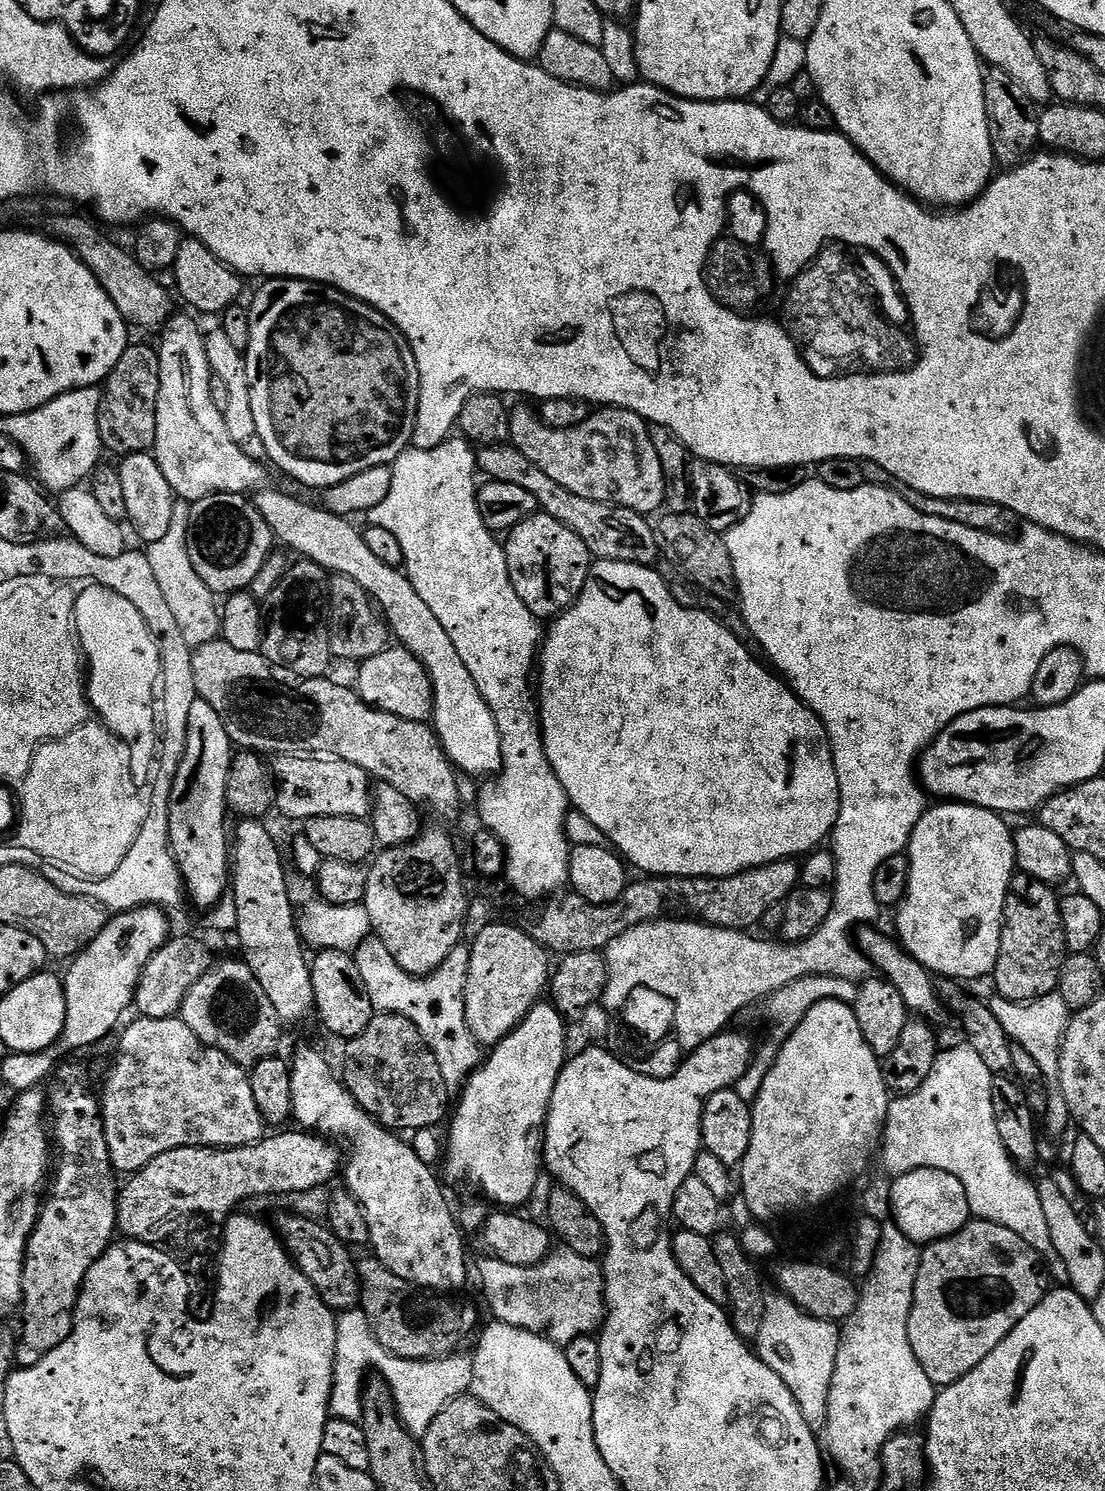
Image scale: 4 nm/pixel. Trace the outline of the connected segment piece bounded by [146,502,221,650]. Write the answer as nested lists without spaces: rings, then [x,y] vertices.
[[[176,503],[174,506],[174,519],[170,522],[170,530],[159,542],[147,545],[146,555],[150,562],[150,570],[154,570],[154,578],[158,578],[158,586],[162,586],[162,594],[165,596],[166,603],[170,605],[170,610],[174,614],[174,622],[178,622],[178,630],[182,630],[182,638],[186,638],[188,647],[195,650],[200,648],[206,642],[217,639],[217,637],[221,635],[221,609],[218,607],[218,602],[216,606],[216,600],[218,600],[217,593],[212,592],[210,586],[206,586],[206,582],[202,582],[202,578],[198,578],[198,570],[194,570],[194,562],[190,562],[190,550],[188,549],[188,510],[189,505],[187,503]]]

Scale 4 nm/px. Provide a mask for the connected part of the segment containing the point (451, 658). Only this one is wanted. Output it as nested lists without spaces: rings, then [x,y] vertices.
[[[271,486],[259,489],[255,493],[254,503],[258,514],[266,518],[266,526],[270,526],[273,537],[279,543],[281,540],[289,548],[284,547],[289,553],[297,552],[297,557],[312,560],[329,574],[354,578],[354,582],[366,590],[382,613],[391,635],[400,639],[397,640],[399,647],[410,650],[410,654],[414,654],[414,658],[418,658],[420,665],[428,671],[428,680],[432,684],[430,724],[453,768],[463,775],[465,772],[468,776],[495,777],[502,767],[502,742],[494,714],[490,706],[486,706],[478,686],[474,686],[474,678],[470,678],[466,662],[462,662],[458,650],[454,650],[450,634],[446,634],[446,629],[430,611],[430,606],[422,602],[408,575],[400,568],[391,568],[386,566],[386,562],[381,562],[366,546],[363,531],[359,527],[356,529],[347,516],[330,513],[323,506],[315,508]]]

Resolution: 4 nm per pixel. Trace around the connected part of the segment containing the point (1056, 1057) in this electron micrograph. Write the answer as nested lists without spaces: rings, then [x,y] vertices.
[[[1059,994],[1043,996],[1037,1000],[1029,1000],[1026,1004],[1019,1004],[998,995],[993,995],[990,1007],[994,1018],[1002,1022],[1002,1030],[1012,1039],[1013,1044],[1022,1046],[1030,1058],[1038,1062],[1038,1067],[1044,1075],[1044,1083],[1052,1090],[1060,1087],[1060,1045],[1064,1043],[1064,1035],[1068,1029],[1070,1013],[1066,1002],[1062,1002]]]

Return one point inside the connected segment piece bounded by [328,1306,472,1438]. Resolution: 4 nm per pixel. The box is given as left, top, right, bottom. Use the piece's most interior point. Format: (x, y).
(421, 1388)

